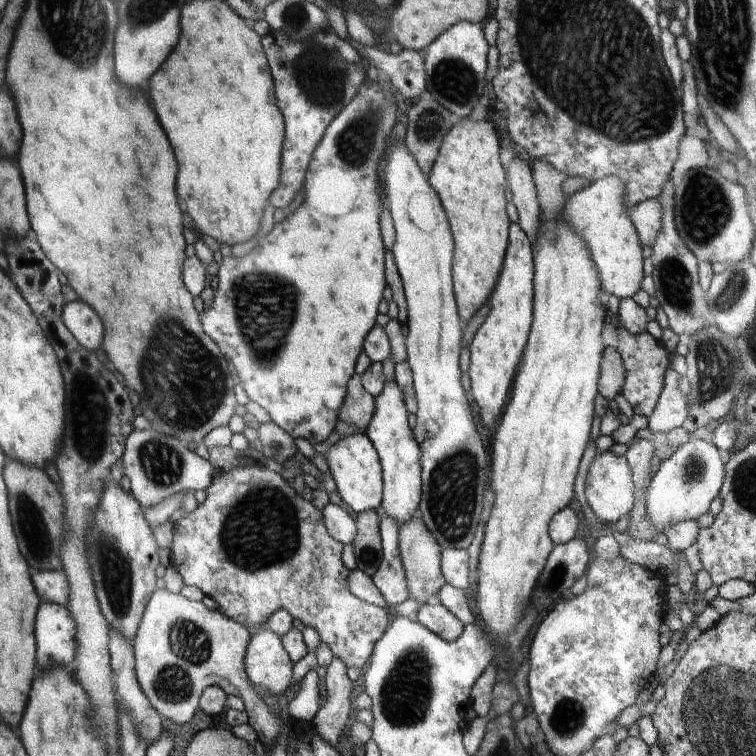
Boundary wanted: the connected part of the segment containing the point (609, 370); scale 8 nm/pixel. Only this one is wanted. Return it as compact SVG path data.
M612 347L604 351L603 371L600 372L599 391L608 401L621 394L625 381L625 370L619 352Z

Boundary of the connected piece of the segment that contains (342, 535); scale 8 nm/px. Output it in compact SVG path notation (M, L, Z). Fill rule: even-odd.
M332 502L326 504L322 512L327 531L343 545L352 544L356 538L356 532L358 532L354 514L345 505L336 506Z

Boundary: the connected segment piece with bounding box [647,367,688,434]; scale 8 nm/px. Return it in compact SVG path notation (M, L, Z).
M668 367L664 376L664 386L660 392L658 402L650 418L647 418L648 428L652 434L656 432L670 432L680 428L686 420L688 412L687 396L679 388L679 376Z

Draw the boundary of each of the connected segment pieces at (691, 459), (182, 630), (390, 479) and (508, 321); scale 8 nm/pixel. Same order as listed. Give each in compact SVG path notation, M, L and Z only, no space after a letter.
M692 438L678 447L669 458L659 461L648 486L648 510L646 516L659 533L664 532L670 524L695 520L708 512L710 502L722 491L724 480L724 464L720 462L720 454L711 441Z
M165 588L156 589L151 596L147 608L143 612L142 622L133 640L132 648L135 654L136 680L140 690L148 698L148 702L159 712L165 722L172 721L176 724L186 724L192 720L200 702L200 696L207 686L220 686L226 696L240 697L248 713L250 726L258 734L259 746L268 747L266 750L271 754L278 742L281 728L284 722L280 716L275 716L261 695L254 690L251 679L247 675L246 652L250 646L251 635L243 624L224 616L218 610L210 610L203 601L194 602L182 596L181 593L172 593Z
M385 378L382 392L374 398L374 412L372 418L365 428L367 437L375 445L379 453L380 466L383 468L383 502L380 511L386 516L394 518L399 524L408 522L420 505L420 496L423 496L422 486L422 459L417 440L408 426L408 412L404 406L404 390L396 384L396 380Z
M518 223L511 224L511 240L504 256L503 270L500 272L495 290L488 300L489 312L470 342L470 366L472 396L480 406L480 418L486 426L498 422L502 410L508 402L514 374L519 372L524 348L528 342L532 326L532 296L534 296L534 254L532 240Z

